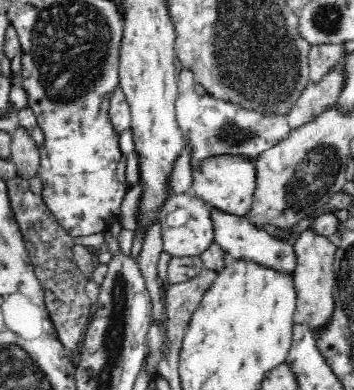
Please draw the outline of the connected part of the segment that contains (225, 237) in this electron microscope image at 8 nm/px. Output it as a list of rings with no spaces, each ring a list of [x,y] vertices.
[[[209,206],[209,217],[212,221],[214,241],[223,250],[227,250],[229,258],[245,258],[257,260],[266,267],[280,268],[281,271],[292,273],[295,268],[295,254],[291,242],[283,242],[269,235],[262,228],[255,227],[245,216],[238,216],[219,210],[217,207]]]

